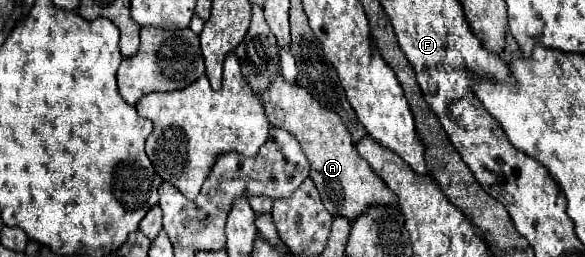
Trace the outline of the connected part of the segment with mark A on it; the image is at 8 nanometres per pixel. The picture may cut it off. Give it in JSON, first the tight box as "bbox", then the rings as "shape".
{"bbox":[261,76,399,222],"shape":[[[281,76],[273,80],[273,86],[269,86],[269,90],[261,96],[261,102],[271,126],[287,130],[301,144],[311,162],[311,180],[315,182],[325,208],[333,216],[345,216],[353,222],[367,212],[369,206],[399,206],[397,196],[357,154],[343,120],[335,112],[325,110],[305,88],[297,84],[289,86]]]}

